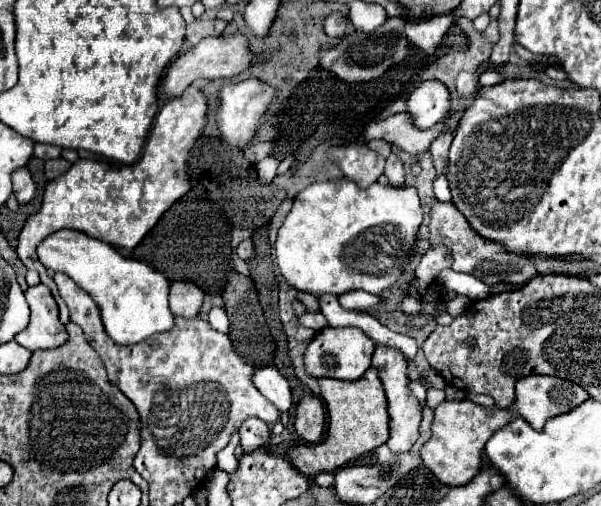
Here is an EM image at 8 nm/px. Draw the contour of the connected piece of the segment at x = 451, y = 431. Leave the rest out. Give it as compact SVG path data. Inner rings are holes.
M444 400L434 410L434 422L432 422L432 436L430 440L420 448L422 462L430 468L430 472L448 486L462 486L470 482L480 472L480 452L484 450L484 444L492 438L492 434L506 426L512 420L510 410L494 408L494 414L480 404L474 404L472 400Z

